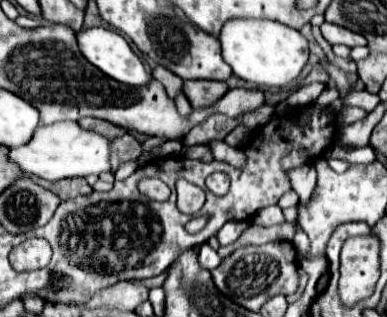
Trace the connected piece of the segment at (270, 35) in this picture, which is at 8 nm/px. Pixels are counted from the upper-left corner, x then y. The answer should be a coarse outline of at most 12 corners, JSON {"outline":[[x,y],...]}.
{"outline":[[230,20],[222,58],[256,86],[286,86],[308,40],[274,20]]}

